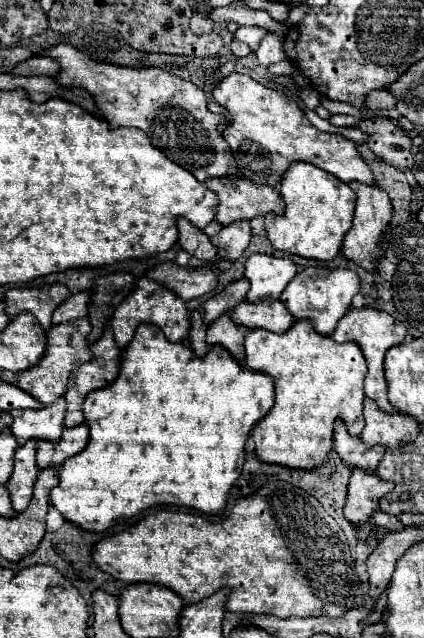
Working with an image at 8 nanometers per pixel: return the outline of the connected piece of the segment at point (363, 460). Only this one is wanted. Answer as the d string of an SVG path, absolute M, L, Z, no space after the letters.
M338 420L334 424L334 448L348 466L362 468L362 470L368 470L368 472L376 470L378 462L382 460L382 454L386 452L384 446L368 448L366 444L360 442L358 436L350 436L348 428L342 420Z

